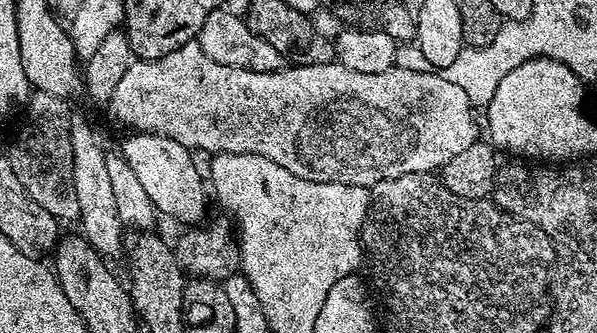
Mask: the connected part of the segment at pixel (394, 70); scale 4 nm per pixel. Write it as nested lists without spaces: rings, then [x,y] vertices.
[[[197,42],[181,45],[178,49],[172,50],[170,54],[165,54],[162,58],[155,60],[135,59],[124,74],[124,79],[116,86],[112,98],[108,105],[108,111],[114,115],[114,120],[124,127],[130,128],[134,132],[154,132],[157,136],[167,136],[180,146],[191,150],[203,148],[209,154],[227,152],[228,154],[260,154],[264,158],[270,158],[279,166],[284,166],[296,178],[304,178],[312,182],[332,182],[333,184],[351,184],[369,189],[378,184],[381,180],[391,180],[400,178],[404,174],[413,172],[429,172],[441,169],[443,164],[447,164],[460,150],[468,150],[479,139],[478,124],[474,121],[475,109],[472,107],[468,95],[464,90],[456,86],[453,82],[448,82],[437,71],[408,70],[397,66],[384,70],[384,74],[360,74],[357,70],[348,70],[348,66],[337,62],[328,64],[317,64],[316,66],[304,66],[296,64],[285,66],[276,72],[256,73],[248,69],[233,68],[224,66],[216,62],[215,59],[208,58],[204,54],[201,46]]]

